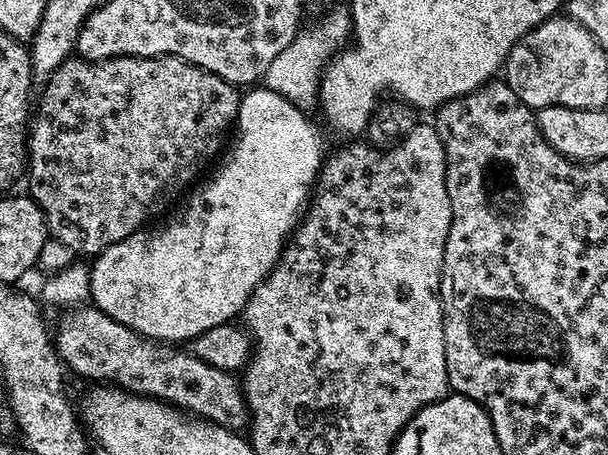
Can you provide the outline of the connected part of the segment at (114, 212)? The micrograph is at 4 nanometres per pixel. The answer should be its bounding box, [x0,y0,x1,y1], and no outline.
[28,54,239,256]

